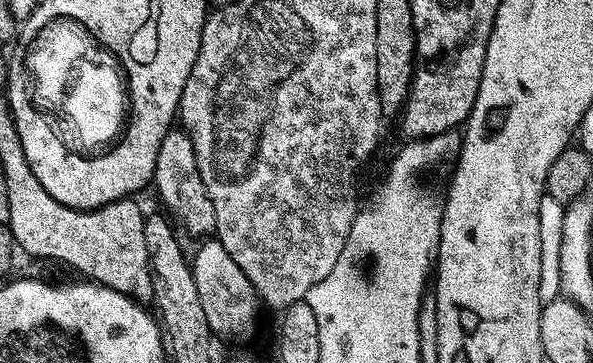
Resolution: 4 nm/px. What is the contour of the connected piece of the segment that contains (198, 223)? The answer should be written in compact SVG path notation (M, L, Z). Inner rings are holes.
M172 128L164 136L164 144L160 144L160 152L156 152L152 186L153 189L158 189L158 194L166 205L165 213L179 227L182 225L190 234L202 234L198 236L210 236L215 233L216 208L212 208L212 200L208 200L204 180L200 180L200 168L196 168L196 152L185 130Z

